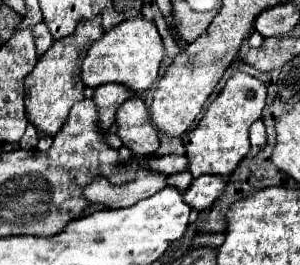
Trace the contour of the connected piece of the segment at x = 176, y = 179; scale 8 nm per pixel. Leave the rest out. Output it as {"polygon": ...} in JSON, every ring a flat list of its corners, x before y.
{"polygon":[[190,171,174,173,174,175,170,175,170,177,168,177,168,185,178,187,178,189,182,189,182,191,184,191,192,181,194,181,194,177,192,177,192,173,190,173]]}

